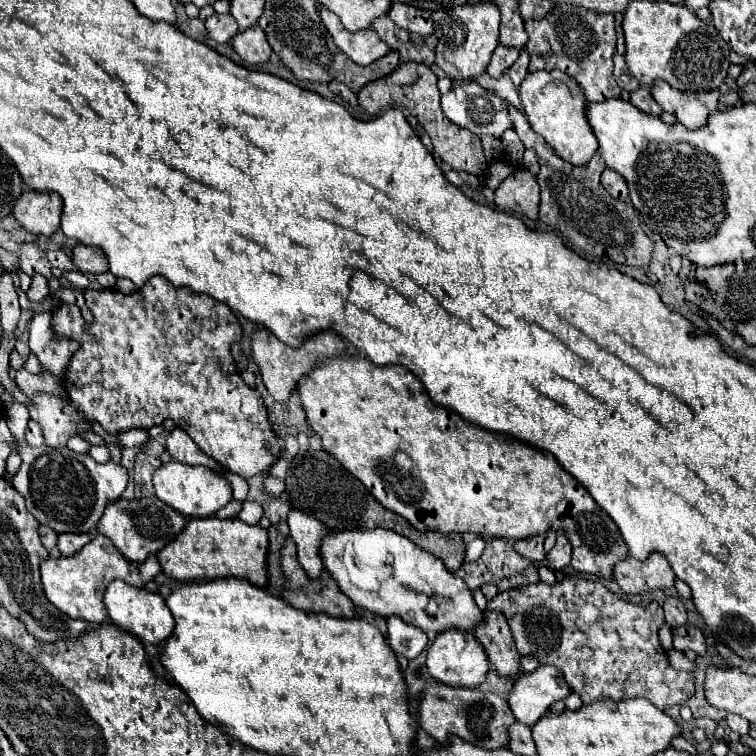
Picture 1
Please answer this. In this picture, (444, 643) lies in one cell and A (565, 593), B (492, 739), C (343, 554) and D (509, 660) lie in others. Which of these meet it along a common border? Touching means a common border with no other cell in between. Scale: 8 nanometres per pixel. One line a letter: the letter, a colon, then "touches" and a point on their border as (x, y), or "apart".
A: apart
B: touches (454, 686)
C: touches (456, 629)
D: touches (482, 648)

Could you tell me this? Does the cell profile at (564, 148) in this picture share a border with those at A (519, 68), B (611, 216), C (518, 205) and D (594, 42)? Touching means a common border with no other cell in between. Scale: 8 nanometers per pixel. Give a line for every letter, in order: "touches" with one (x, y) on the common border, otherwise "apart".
A: touches (522, 80)
B: touches (550, 146)
C: apart
D: touches (566, 74)

